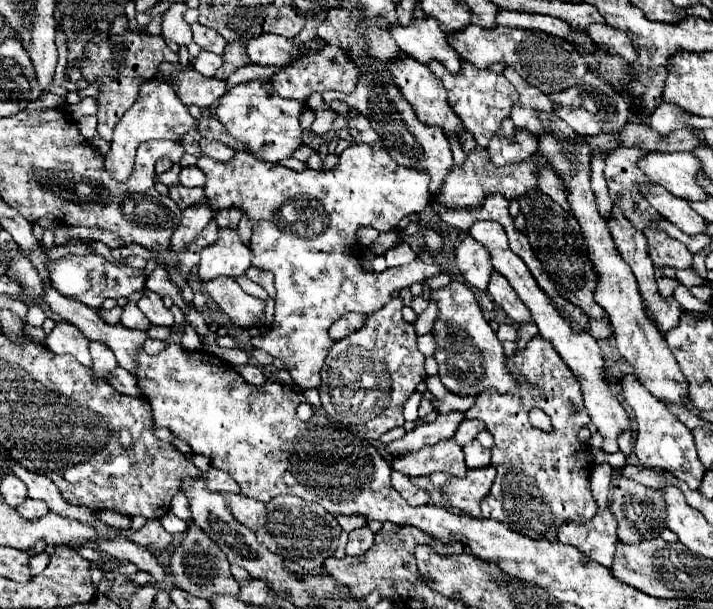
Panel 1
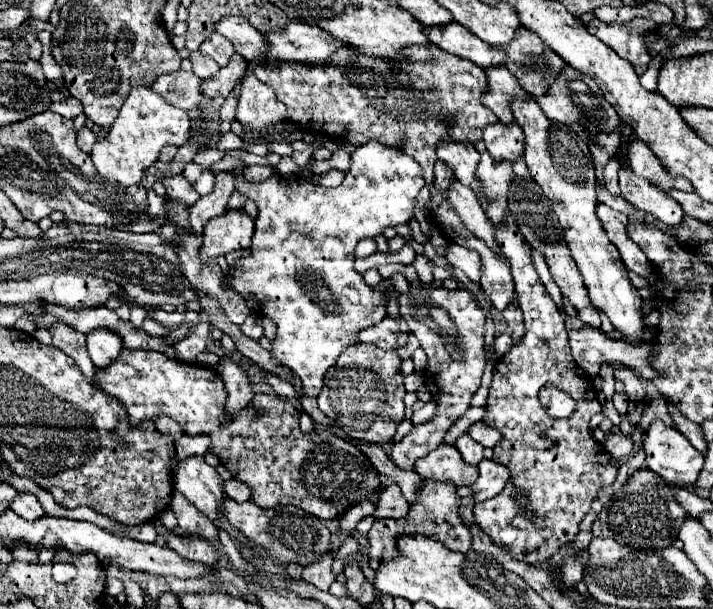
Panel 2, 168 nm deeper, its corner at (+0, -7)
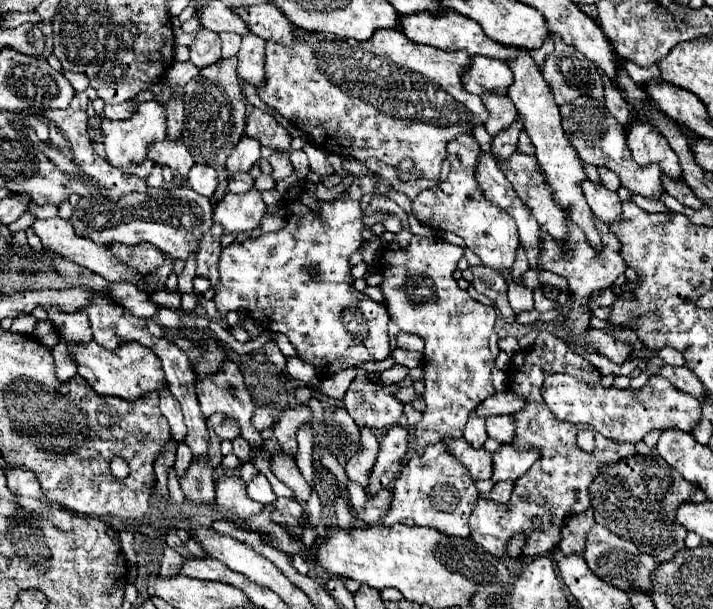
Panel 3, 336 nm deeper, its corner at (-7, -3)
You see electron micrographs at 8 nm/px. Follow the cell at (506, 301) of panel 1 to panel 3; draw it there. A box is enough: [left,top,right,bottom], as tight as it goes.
[413,134,519,272]

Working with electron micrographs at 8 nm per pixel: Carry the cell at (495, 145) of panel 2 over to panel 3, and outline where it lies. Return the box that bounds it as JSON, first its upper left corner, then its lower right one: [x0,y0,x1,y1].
[481,96,517,136]

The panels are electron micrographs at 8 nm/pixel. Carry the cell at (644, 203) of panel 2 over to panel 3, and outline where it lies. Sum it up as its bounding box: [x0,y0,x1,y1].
[559,96,665,200]

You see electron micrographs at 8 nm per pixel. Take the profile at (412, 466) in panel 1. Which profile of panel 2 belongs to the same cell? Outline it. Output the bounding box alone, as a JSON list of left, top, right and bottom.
[414,444,478,486]

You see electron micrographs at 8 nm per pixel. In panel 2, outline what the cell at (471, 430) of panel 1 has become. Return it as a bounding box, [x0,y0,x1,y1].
[468,422,500,448]

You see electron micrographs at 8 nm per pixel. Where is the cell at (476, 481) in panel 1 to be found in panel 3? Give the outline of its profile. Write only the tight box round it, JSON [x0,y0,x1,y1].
[493,442,539,482]

